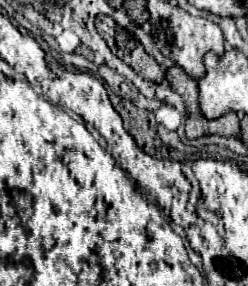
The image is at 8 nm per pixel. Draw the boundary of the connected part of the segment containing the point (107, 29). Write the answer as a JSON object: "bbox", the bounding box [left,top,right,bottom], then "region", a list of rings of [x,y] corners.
{"bbox":[98,16,120,56],"region":[[[102,16],[100,20],[98,20],[98,34],[106,40],[106,44],[110,46],[110,50],[118,56],[120,54],[120,50],[118,50],[118,46],[116,46],[116,40],[114,40],[114,34],[116,34],[116,22],[110,18],[110,16]]]}

